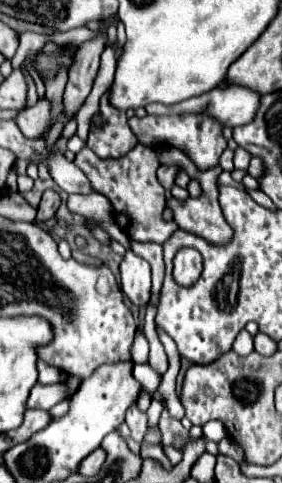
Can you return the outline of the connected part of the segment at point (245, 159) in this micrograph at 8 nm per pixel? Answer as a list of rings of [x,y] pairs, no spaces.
[[[237,148],[237,150],[235,150],[233,157],[235,169],[247,171],[250,160],[251,155],[249,154],[249,152],[247,152],[247,150],[245,150],[245,148]]]

